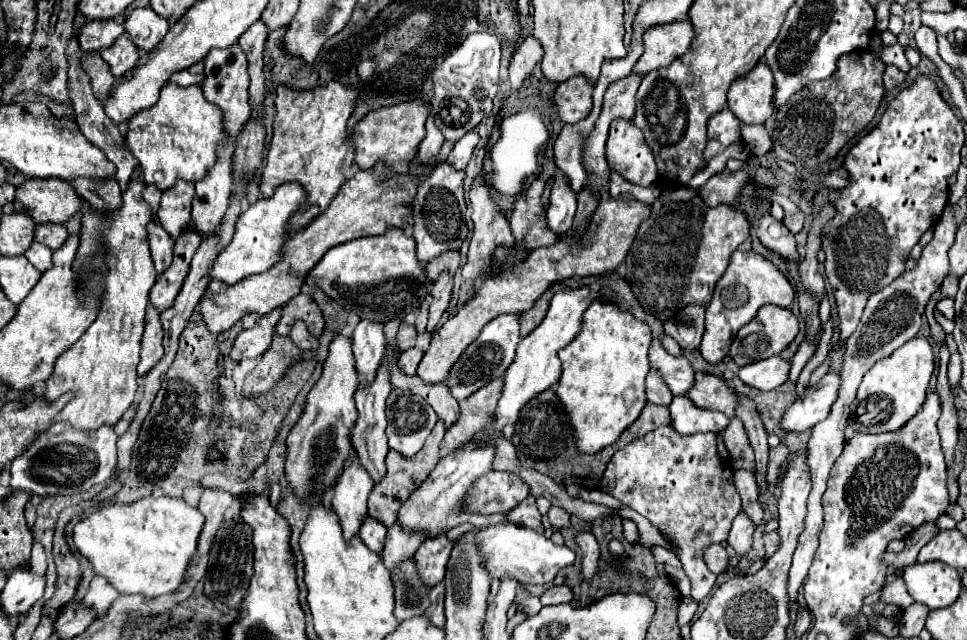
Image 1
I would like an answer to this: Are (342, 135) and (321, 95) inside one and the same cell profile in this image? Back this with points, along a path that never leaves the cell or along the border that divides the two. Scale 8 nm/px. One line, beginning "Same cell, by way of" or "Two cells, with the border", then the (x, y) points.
Same cell, by way of (339, 135)

